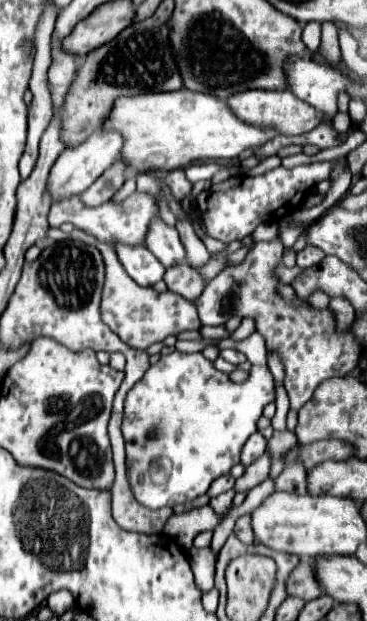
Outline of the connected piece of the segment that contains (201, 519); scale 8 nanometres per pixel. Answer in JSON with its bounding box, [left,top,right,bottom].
[163,506,233,548]

